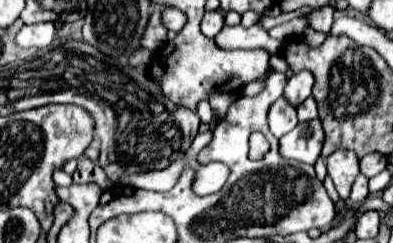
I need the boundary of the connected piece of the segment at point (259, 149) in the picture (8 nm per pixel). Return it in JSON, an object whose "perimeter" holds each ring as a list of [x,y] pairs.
{"perimeter":[[[253,132],[249,138],[249,158],[251,160],[261,160],[269,152],[269,142],[261,132]]]}

